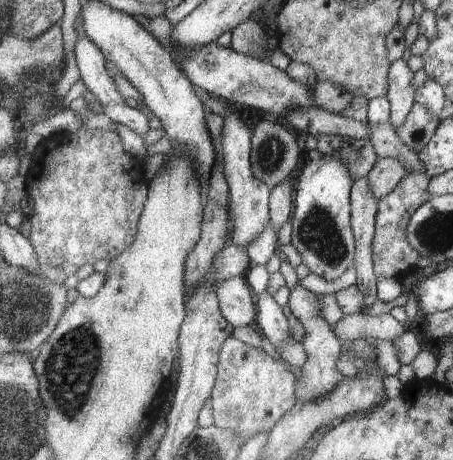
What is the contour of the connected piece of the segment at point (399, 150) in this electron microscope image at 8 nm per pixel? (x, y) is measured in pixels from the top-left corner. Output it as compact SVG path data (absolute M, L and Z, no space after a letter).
M368 122L368 125L370 125L370 131L372 131L372 137L369 141L373 144L378 158L399 159L404 163L408 172L422 172L424 170L425 165L420 159L419 152L414 151L402 141L392 122L382 124Z

